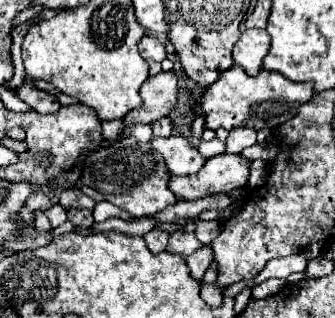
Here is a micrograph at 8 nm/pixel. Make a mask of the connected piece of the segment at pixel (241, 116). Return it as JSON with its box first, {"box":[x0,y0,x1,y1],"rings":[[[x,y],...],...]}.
{"box":[197,66,313,130],"rings":[[[233,66],[221,72],[217,82],[203,90],[197,110],[199,114],[205,116],[207,130],[219,130],[219,128],[233,130],[239,126],[261,130],[261,128],[275,128],[291,120],[291,116],[297,114],[299,106],[311,100],[311,96],[313,96],[313,84],[307,82],[295,84],[285,76],[281,76],[279,72],[271,70],[261,70],[257,76],[251,78],[243,72],[243,68]]]}

